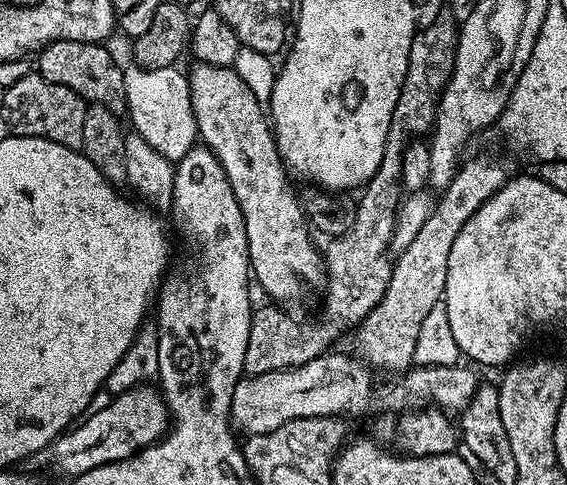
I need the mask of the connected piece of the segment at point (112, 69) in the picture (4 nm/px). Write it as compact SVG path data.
M59 40L51 42L36 55L36 69L51 84L63 84L71 88L86 103L99 106L110 106L120 111L125 106L125 71L111 55L105 51L104 45L96 42L80 42L79 40Z

